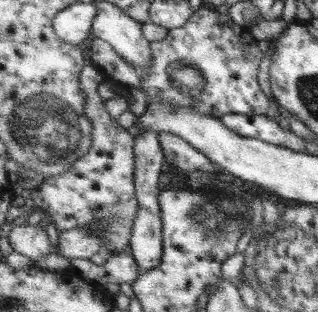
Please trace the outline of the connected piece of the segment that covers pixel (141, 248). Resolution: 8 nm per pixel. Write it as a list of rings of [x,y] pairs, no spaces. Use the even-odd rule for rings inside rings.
[[[144,131],[135,139],[135,187],[140,209],[133,225],[130,247],[141,269],[150,271],[156,269],[163,259],[163,219],[160,212],[160,187],[158,187],[158,183],[160,183],[160,173],[162,173],[165,154],[157,132]]]

